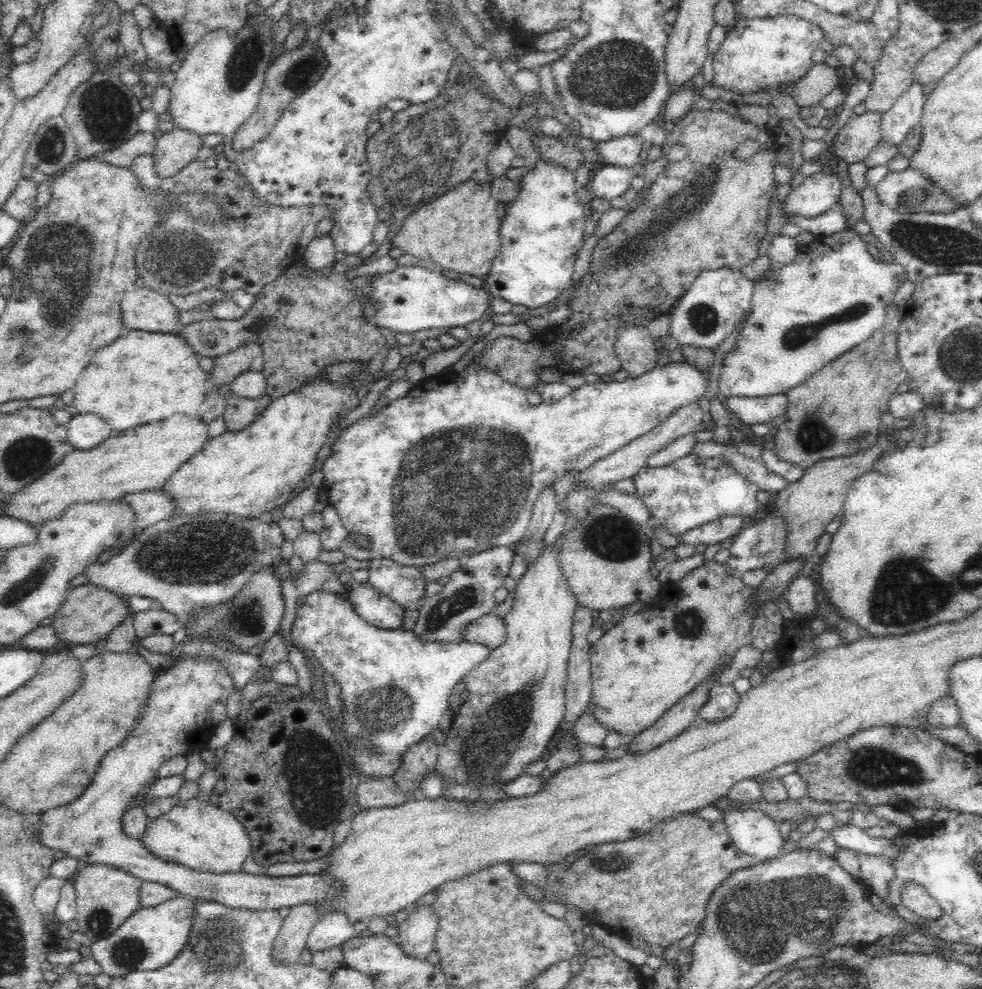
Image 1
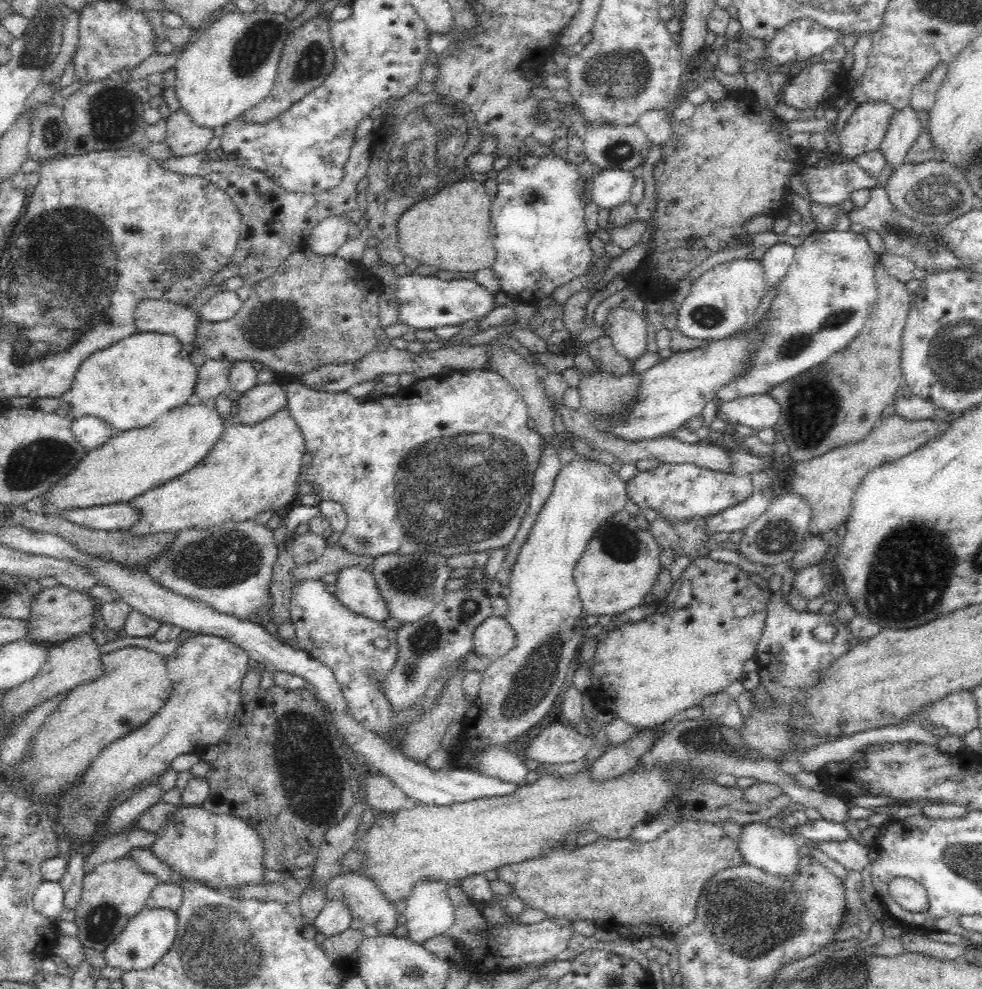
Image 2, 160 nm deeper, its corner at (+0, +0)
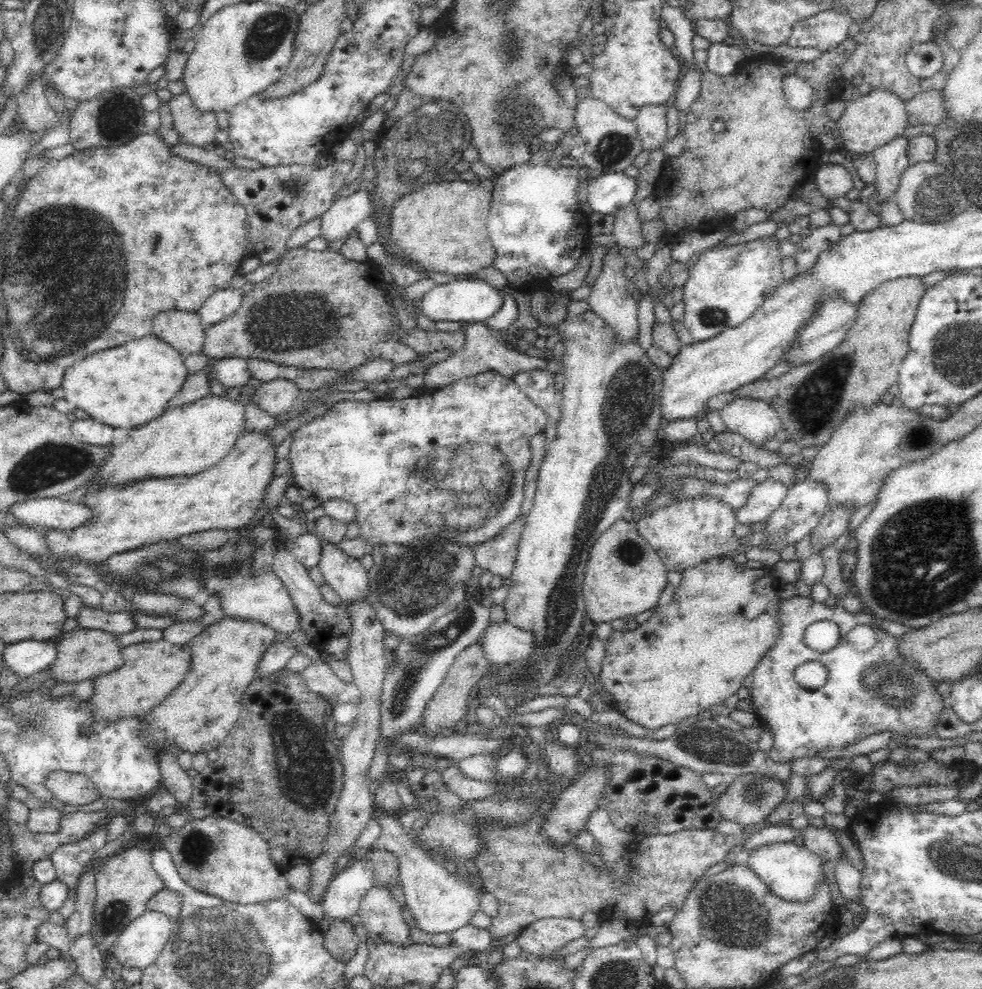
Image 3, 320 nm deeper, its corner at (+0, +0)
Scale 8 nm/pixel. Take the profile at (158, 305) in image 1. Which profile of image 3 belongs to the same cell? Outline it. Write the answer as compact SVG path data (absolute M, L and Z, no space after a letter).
M161 312L153 320L151 334L182 352L182 356L203 352L205 328L197 312Z

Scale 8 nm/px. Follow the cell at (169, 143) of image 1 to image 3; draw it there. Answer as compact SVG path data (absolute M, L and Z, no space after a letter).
M186 91L172 95L168 104L173 116L173 129L178 132L183 142L199 147L211 147L215 144L214 138L219 130L216 112L198 110Z

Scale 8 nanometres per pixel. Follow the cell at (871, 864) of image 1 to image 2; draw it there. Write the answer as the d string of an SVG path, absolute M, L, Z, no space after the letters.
M852 839L818 841L816 848L844 866L848 871L861 871L870 864L870 846L864 846Z

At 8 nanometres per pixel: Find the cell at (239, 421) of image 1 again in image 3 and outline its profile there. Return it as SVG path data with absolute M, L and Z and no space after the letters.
M276 379L262 383L249 401L256 402L264 412L276 417L290 411L299 394L300 388L295 382Z

